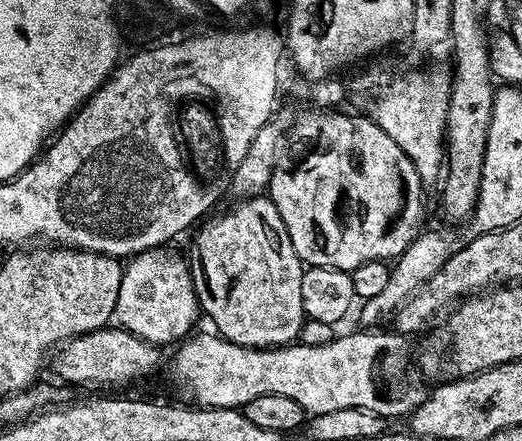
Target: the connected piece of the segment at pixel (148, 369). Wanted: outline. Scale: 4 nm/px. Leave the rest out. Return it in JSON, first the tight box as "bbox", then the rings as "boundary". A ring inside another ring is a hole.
{"bbox":[55,326,161,390],"boundary":[[[108,326],[95,332],[86,332],[83,336],[74,336],[58,352],[55,372],[61,379],[71,384],[100,384],[103,390],[123,390],[126,384],[142,376],[151,376],[158,370],[161,348],[158,344],[142,340],[122,326]]]}

